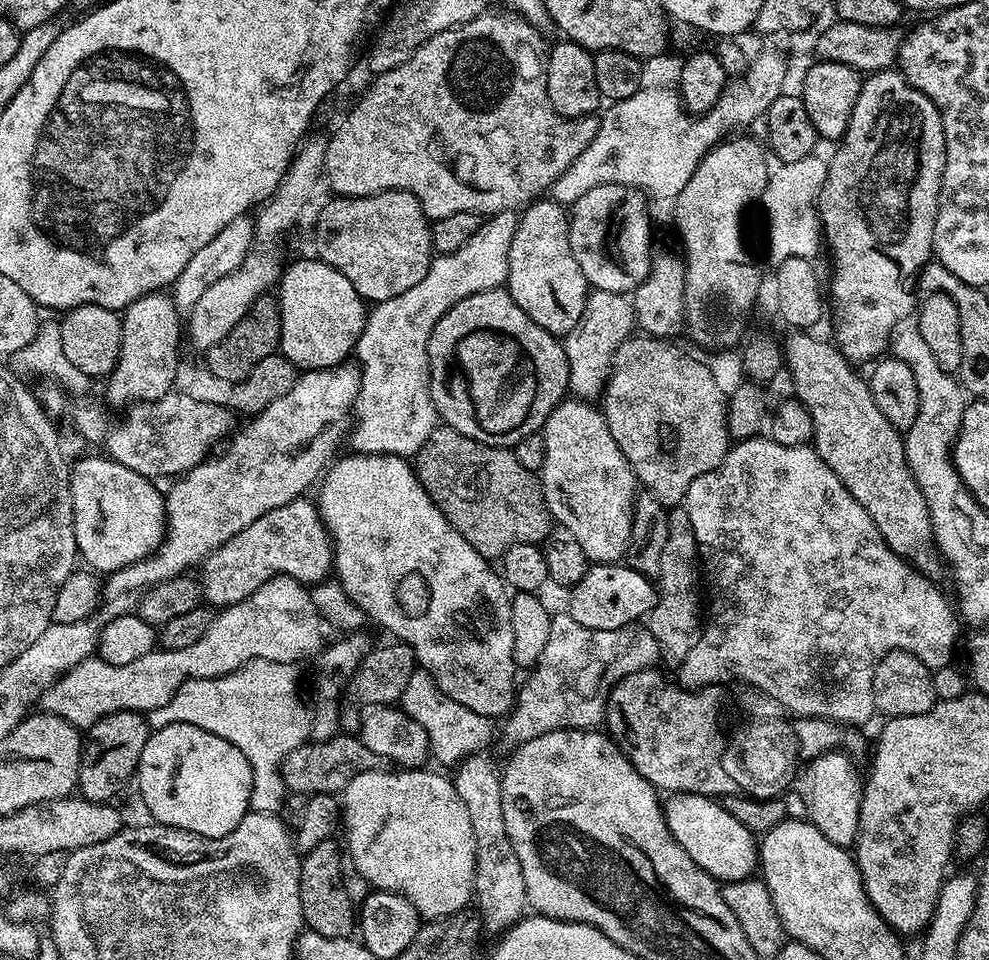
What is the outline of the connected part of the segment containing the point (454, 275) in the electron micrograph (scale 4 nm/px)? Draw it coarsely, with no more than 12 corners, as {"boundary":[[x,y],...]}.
{"boundary":[[515,211],[367,313],[351,451],[412,458],[438,427],[434,326],[504,288]]}

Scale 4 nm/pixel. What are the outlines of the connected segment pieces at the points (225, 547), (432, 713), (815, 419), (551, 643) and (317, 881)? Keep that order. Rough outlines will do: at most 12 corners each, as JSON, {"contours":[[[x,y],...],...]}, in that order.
{"contours":[[[301,498],[262,514],[199,565],[219,610],[275,576],[329,579],[334,545]],[[416,670],[398,704],[429,735],[431,759],[483,753],[493,721]],[[782,340],[822,462],[922,575],[946,565],[902,433],[835,343]],[[567,611],[503,721],[519,746],[604,724],[609,684],[656,644]],[[335,839],[303,853],[304,923],[326,938],[351,937],[358,912],[344,885]]]}

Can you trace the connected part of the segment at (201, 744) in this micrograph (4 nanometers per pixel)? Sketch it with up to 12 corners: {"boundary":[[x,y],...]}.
{"boundary":[[189,724],[157,728],[135,783],[168,828],[221,840],[249,812],[250,762]]}

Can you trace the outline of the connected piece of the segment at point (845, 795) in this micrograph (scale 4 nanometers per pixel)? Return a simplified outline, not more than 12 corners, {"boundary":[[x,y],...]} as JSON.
{"boundary":[[844,750],[811,757],[807,819],[856,842],[864,780]]}

